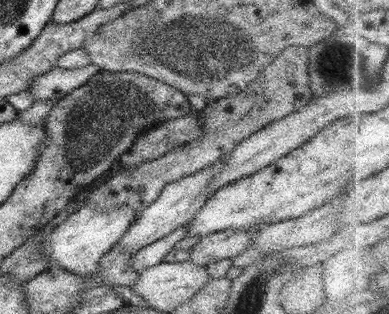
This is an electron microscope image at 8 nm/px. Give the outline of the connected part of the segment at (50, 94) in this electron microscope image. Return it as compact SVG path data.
M92 64L73 70L66 70L66 68L56 65L49 72L36 76L27 90L36 101L59 101L72 90L82 87L98 71L100 71L100 67Z

